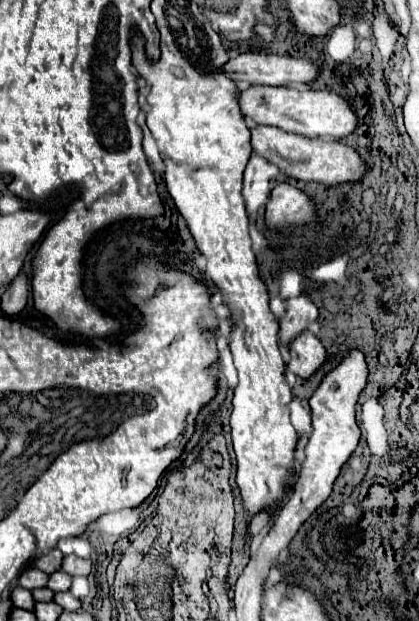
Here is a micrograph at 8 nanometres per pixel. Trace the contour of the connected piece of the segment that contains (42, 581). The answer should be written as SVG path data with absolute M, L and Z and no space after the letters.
M30 567L26 569L22 575L20 575L20 585L28 591L34 591L34 589L42 589L48 585L48 575L42 573L42 571L36 571L36 567Z

